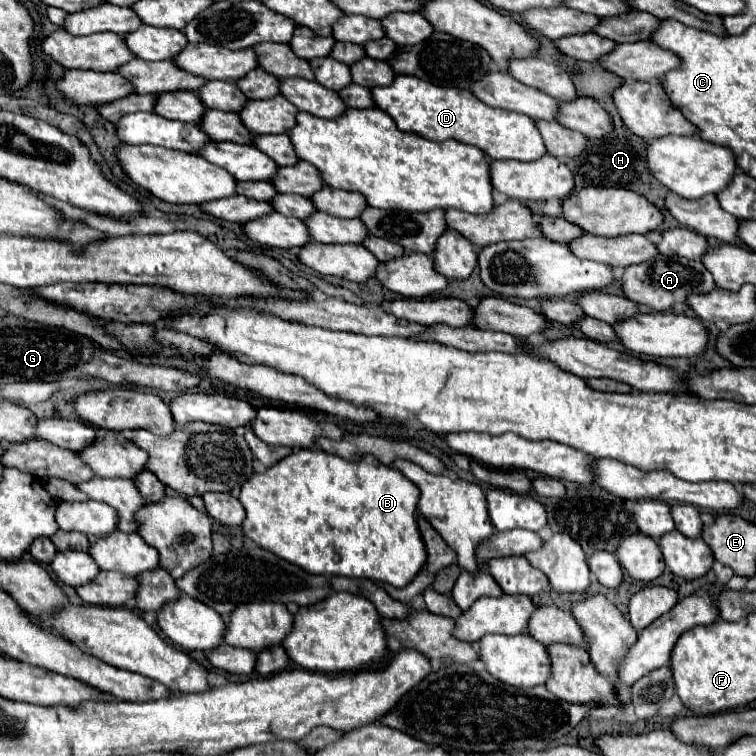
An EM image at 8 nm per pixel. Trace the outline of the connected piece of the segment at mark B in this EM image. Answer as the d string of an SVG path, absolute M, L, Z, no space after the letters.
M300 449L266 471L254 473L254 477L242 485L238 497L246 509L242 533L258 547L300 565L308 573L372 579L392 587L404 587L426 563L424 541L416 527L418 493L412 481L394 467L380 465L376 457L364 457L364 461L352 463L320 449Z

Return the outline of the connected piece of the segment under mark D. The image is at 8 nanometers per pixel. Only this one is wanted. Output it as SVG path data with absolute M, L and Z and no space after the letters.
M396 75L390 85L374 87L370 91L378 109L386 111L406 133L416 133L430 141L456 139L460 143L476 145L490 159L534 161L546 155L546 147L542 143L538 127L530 117L516 111L488 107L466 89L438 87L418 77Z

